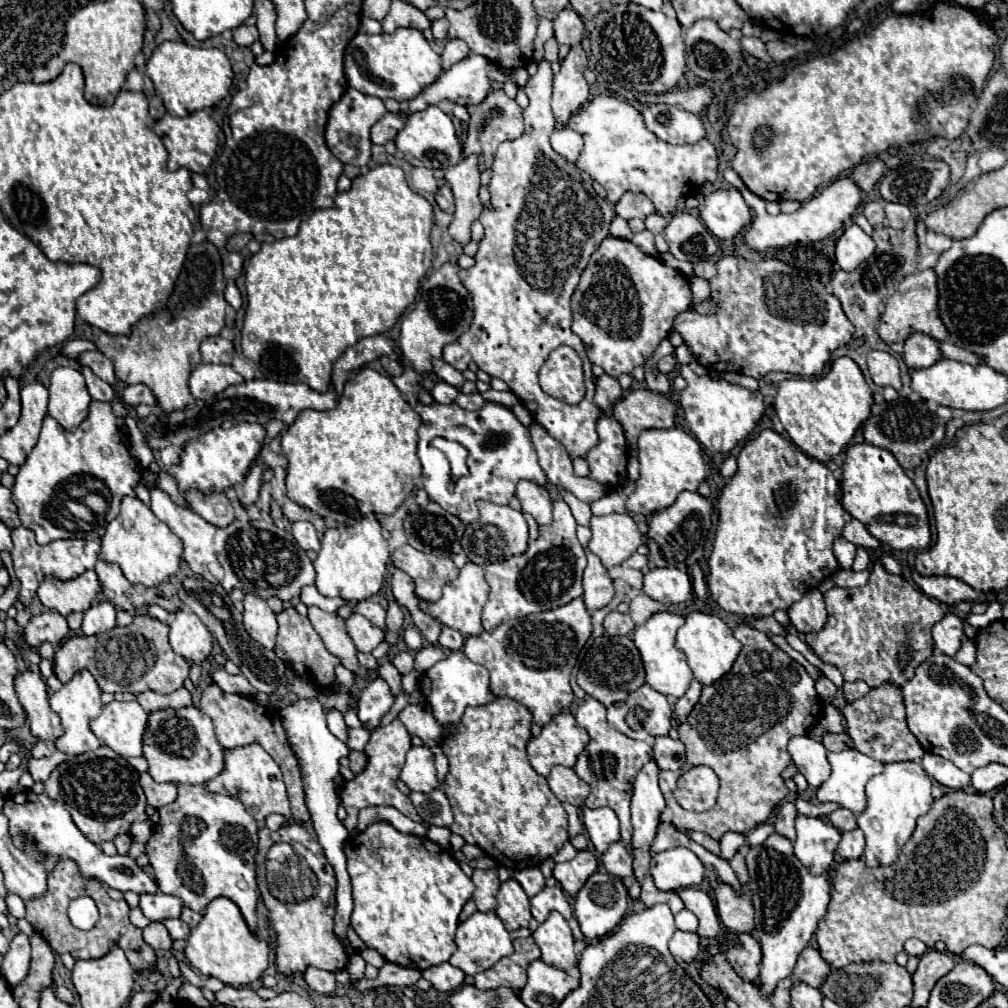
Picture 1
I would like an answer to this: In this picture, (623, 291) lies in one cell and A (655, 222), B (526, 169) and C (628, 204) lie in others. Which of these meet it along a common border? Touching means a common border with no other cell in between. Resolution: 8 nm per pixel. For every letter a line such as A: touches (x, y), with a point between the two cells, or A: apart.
A: apart
B: touches (570, 300)
C: apart

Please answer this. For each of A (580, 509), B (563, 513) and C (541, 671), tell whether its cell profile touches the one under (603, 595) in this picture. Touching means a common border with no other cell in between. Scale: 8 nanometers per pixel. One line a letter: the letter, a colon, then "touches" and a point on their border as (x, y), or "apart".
A: apart
B: touches (583, 573)
C: touches (585, 605)

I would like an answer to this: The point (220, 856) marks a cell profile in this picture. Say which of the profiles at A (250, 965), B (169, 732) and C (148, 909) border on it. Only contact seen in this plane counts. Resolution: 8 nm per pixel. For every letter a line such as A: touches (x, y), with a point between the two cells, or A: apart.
A: touches (236, 905)
B: touches (190, 783)
C: touches (172, 895)

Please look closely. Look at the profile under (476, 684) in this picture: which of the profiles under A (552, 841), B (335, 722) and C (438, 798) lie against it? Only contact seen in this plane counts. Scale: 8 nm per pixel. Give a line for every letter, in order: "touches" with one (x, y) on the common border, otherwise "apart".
A: touches (463, 713)
B: apart
C: apart

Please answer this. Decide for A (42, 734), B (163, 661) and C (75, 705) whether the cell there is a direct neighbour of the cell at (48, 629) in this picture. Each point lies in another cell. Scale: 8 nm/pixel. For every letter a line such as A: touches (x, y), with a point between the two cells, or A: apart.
A: apart
B: touches (64, 640)
C: apart

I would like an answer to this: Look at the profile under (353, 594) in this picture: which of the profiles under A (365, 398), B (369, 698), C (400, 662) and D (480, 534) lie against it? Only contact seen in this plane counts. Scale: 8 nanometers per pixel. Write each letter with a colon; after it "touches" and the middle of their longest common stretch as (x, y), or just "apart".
A: touches (353, 522)
B: apart
C: apart
D: apart

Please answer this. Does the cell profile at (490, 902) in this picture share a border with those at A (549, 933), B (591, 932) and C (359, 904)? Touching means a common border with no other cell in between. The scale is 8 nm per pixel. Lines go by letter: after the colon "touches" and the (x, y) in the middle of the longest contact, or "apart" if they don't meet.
A: apart
B: apart
C: touches (474, 886)

